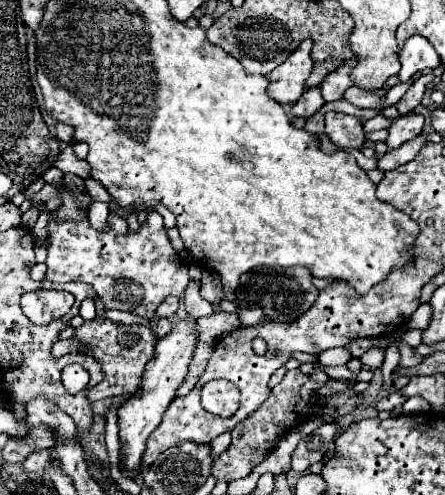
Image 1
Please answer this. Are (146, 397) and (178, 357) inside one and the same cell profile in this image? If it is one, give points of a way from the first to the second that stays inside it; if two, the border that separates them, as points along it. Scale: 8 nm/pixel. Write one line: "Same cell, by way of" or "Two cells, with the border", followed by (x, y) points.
Same cell, by way of (160, 388), (165, 373)

